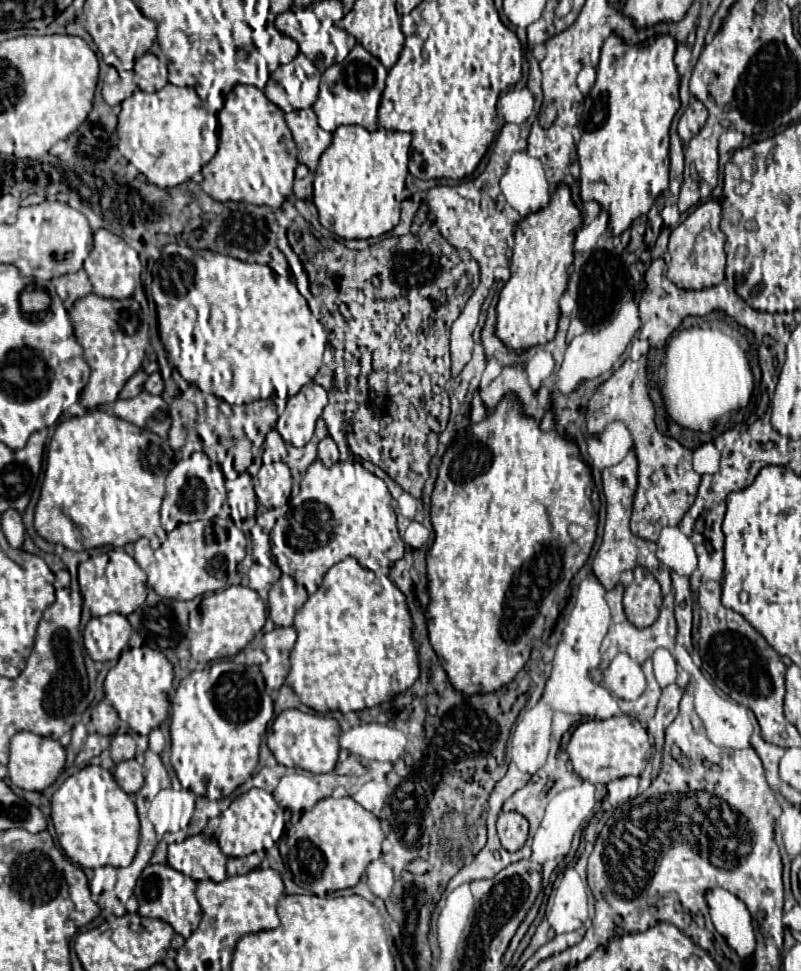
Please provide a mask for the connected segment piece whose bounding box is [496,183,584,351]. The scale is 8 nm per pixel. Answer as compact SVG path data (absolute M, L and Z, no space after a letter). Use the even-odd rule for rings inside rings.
M560 183L550 195L550 203L524 217L514 233L516 245L510 259L510 281L500 291L498 299L498 323L496 335L514 351L528 349L532 345L544 345L554 339L560 307L558 299L564 293L570 277L570 265L574 263L574 239L582 227L584 215L572 201L570 187Z

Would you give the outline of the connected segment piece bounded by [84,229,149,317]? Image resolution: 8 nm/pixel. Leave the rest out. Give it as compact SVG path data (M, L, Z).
M98 229L94 231L94 247L84 261L84 269L94 285L94 293L108 299L126 299L132 297L138 301L142 315L149 313L149 306L141 281L142 265L139 255L135 250L126 249L126 243L120 235L114 235L112 231Z

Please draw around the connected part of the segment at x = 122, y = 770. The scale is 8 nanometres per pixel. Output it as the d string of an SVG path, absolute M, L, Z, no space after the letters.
M136 759L122 761L114 767L114 779L126 793L136 793L144 783L144 769Z

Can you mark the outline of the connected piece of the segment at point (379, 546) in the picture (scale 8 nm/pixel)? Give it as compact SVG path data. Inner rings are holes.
M316 459L304 473L300 481L300 495L292 499L288 519L284 519L282 525L282 531L278 531L276 521L270 533L278 565L282 565L282 559L288 559L288 571L284 567L284 573L290 573L298 583L302 583L310 595L320 587L326 571L346 557L356 557L362 567L370 571L380 571L390 567L404 555L404 541L396 527L396 513L392 507L390 491L380 477L366 471L360 463L334 463L332 467L324 467L322 461Z

